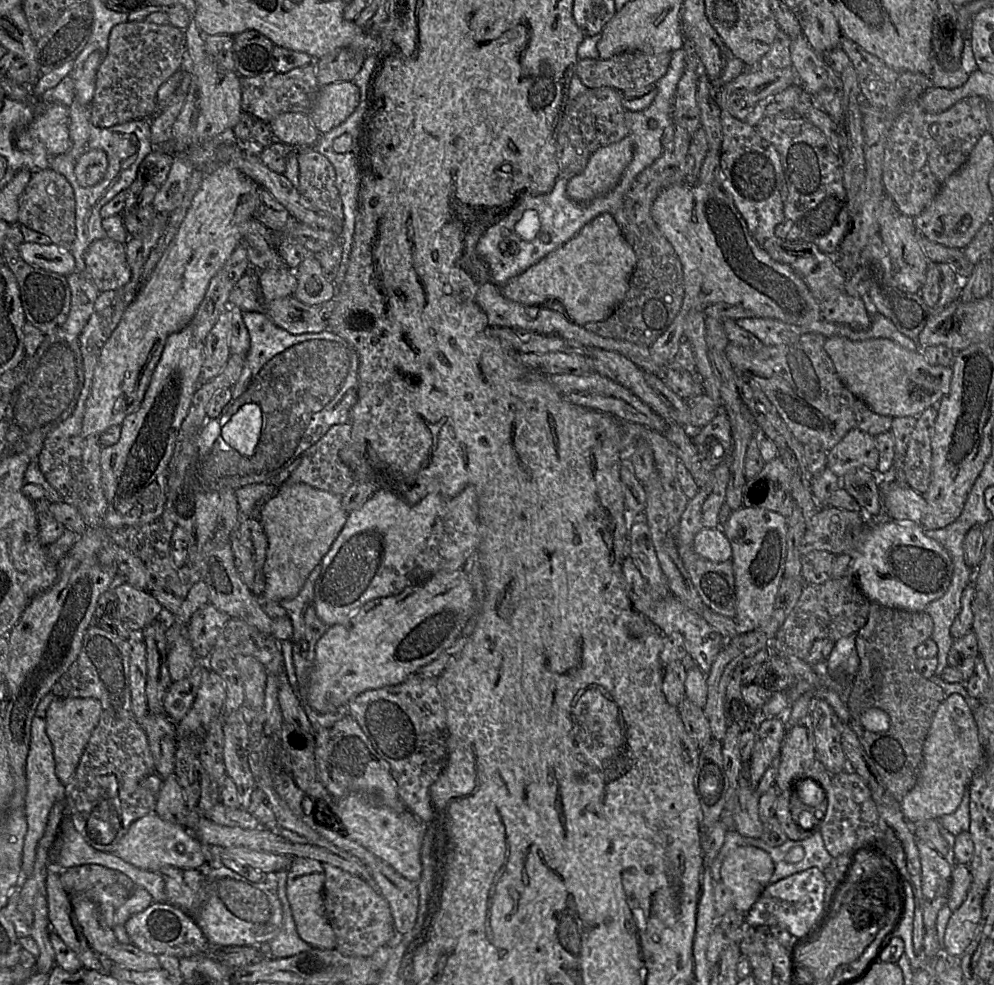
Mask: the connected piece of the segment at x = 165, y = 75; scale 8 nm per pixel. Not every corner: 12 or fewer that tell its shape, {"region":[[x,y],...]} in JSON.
{"region":[[114,26],[91,124],[150,119],[181,69],[184,30]]}

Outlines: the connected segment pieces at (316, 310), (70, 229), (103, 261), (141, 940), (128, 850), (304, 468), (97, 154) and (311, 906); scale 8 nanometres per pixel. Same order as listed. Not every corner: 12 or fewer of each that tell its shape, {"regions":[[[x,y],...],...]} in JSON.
{"regions":[[[293,296],[262,311],[294,335],[328,329],[321,307]],[[51,168],[34,172],[17,223],[70,247],[75,196]],[[109,237],[85,252],[98,291],[131,279],[125,244]],[[154,902],[125,923],[132,945],[156,956],[206,956],[188,913]],[[151,813],[114,854],[133,866],[200,869],[207,848],[184,825]],[[349,421],[303,453],[285,484],[342,496],[355,481],[340,450]],[[90,149],[80,156],[74,172],[81,187],[104,179],[107,154]],[[298,857],[287,872],[287,899],[299,937],[336,948],[324,907],[325,870]]]}

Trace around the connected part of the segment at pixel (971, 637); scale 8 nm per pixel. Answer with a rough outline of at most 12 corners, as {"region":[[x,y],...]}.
{"region":[[971,631],[954,641],[947,661],[962,672],[974,674],[977,637]]}

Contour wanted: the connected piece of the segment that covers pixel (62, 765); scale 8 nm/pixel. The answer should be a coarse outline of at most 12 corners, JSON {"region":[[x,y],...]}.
{"region":[[57,698],[46,733],[55,771],[72,779],[102,707],[94,698]]}

